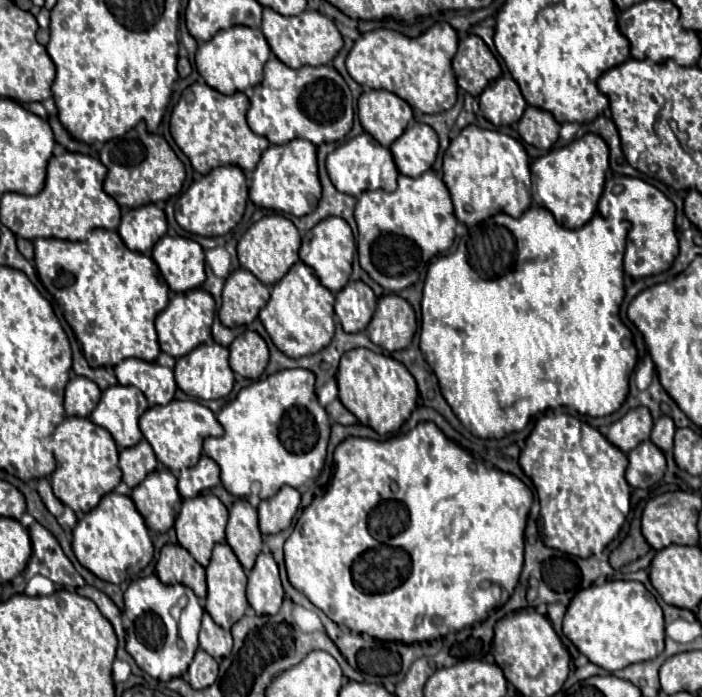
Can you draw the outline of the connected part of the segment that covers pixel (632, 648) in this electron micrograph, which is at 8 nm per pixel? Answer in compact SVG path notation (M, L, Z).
M607 581L581 589L567 607L563 633L605 671L617 671L633 663L649 661L663 651L665 619L657 599L639 581Z

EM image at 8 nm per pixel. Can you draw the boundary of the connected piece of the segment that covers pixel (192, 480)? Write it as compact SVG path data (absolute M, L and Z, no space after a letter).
M203 455L197 461L197 465L183 469L179 473L179 493L181 493L181 497L197 497L201 491L219 485L219 473L221 473L219 465L211 457Z

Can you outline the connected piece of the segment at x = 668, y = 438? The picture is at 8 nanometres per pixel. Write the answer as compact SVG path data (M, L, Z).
M663 415L659 421L655 421L655 427L651 431L651 441L661 451L671 451L673 449L673 435L675 435L675 423L673 423L671 417Z

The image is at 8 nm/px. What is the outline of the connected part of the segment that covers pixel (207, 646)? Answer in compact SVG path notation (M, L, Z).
M203 613L203 621L201 621L201 631L199 631L199 647L205 649L209 655L213 655L215 659L223 659L231 653L233 647L233 639L231 633L221 629L211 617L209 613Z

